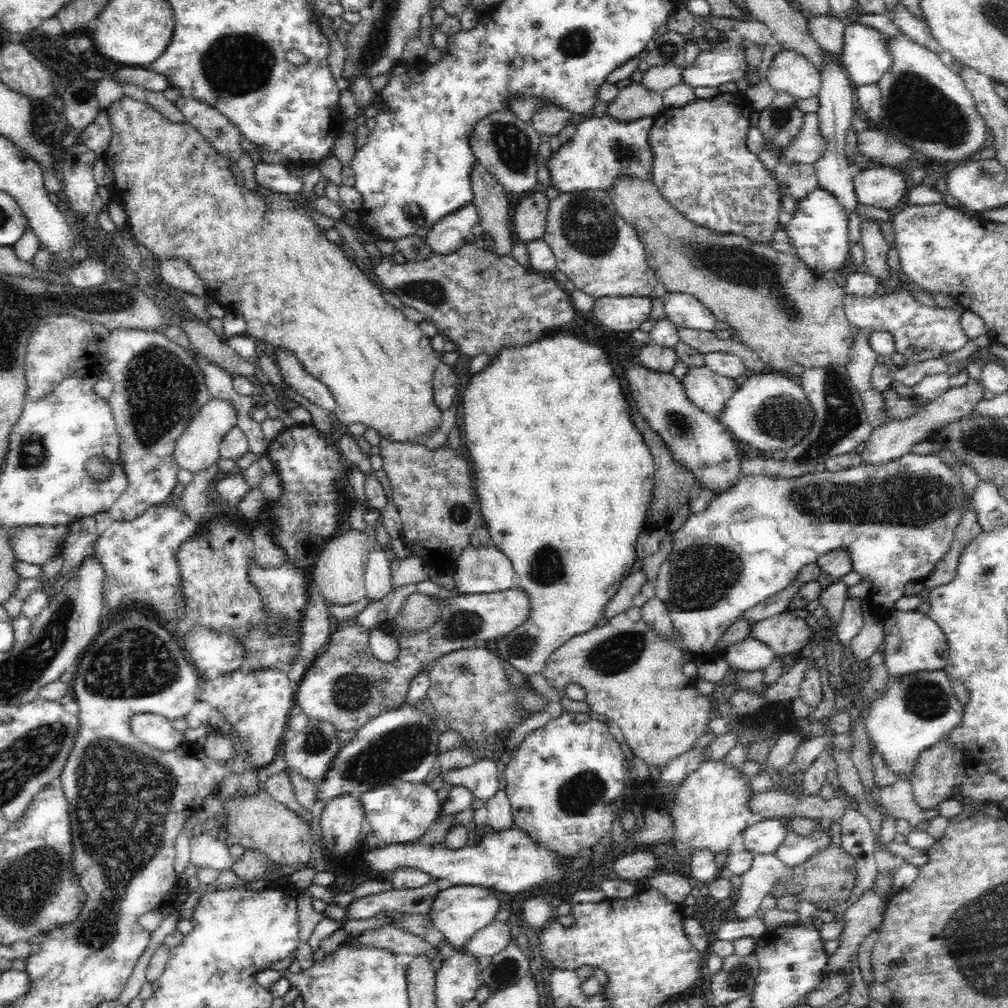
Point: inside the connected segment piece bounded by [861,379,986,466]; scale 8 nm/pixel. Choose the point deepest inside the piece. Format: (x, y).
(891, 440)

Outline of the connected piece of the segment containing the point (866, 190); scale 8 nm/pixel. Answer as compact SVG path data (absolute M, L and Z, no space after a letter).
M874 166L854 173L854 191L863 205L889 211L902 205L906 198L904 176L891 166Z

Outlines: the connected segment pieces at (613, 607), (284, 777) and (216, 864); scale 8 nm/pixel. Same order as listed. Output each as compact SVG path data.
M642 570L631 572L622 582L616 594L604 607L603 618L610 621L614 616L626 612L634 607L634 597L638 594L641 586L647 581L646 573Z
M288 769L283 770L280 773L272 774L272 776L270 776L263 784L265 790L276 802L282 803L290 810L294 810L302 821L306 821L306 823L310 825L312 822L312 815L308 809L304 809L297 801L287 772Z
M210 831L194 835L190 839L191 862L197 868L214 869L218 871L233 868L233 860L228 851L229 844L225 836L212 837Z

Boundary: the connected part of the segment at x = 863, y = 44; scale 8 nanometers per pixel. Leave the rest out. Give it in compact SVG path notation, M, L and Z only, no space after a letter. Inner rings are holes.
M846 22L843 41L841 51L836 57L848 71L850 80L855 86L877 83L891 67L891 51L887 50L887 42L877 29L857 22Z

